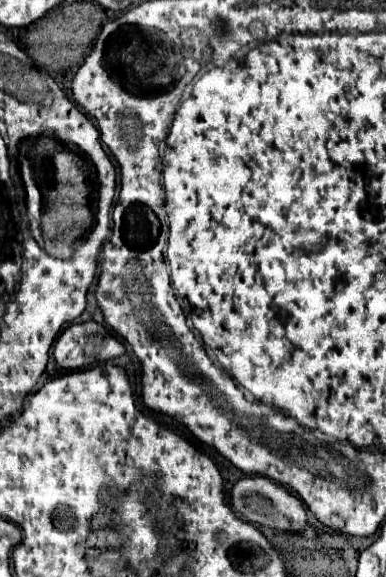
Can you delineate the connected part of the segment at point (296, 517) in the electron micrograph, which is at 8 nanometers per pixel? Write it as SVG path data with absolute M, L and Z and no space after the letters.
M262 476L238 480L232 488L232 506L238 516L242 516L244 520L248 520L252 524L270 526L270 528L284 530L284 532L300 532L300 530L308 528L306 506L294 494L290 494L284 486L280 486L268 478L262 478Z

